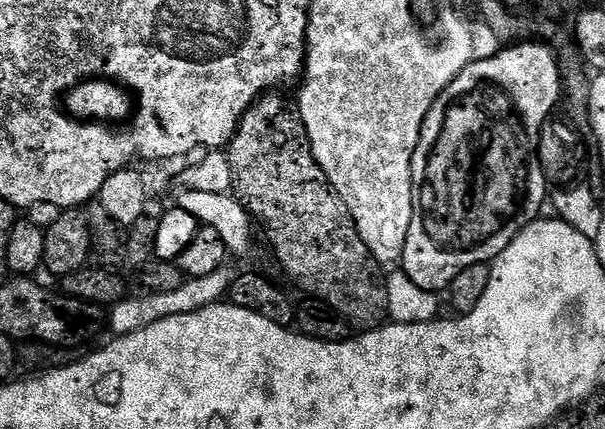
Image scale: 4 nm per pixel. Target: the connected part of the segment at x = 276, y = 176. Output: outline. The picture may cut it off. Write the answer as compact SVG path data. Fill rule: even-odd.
M268 92L263 94L262 97L256 98L255 103L243 114L243 119L240 120L238 128L235 129L235 134L231 137L225 153L229 160L229 168L233 172L233 184L231 185L231 189L234 197L242 202L247 213L251 215L252 219L254 219L258 225L259 222L263 225L263 230L267 233L267 242L271 245L271 250L275 253L275 258L279 261L280 268L307 293L307 296L322 302L325 306L331 306L337 313L342 314L343 317L348 320L354 320L356 323L358 323L357 321L363 322L362 329L364 331L377 330L380 326L384 325L389 318L387 313L387 309L389 308L389 296L387 295L385 274L379 271L382 270L381 263L369 252L365 240L361 240L361 236L357 232L355 221L349 212L349 208L345 204L345 200L341 200L341 196L333 188L333 184L327 179L323 169L317 164L317 160L313 156L311 145L307 139L305 124L303 123L303 117L299 111L296 99L294 97L286 98L283 92Z

